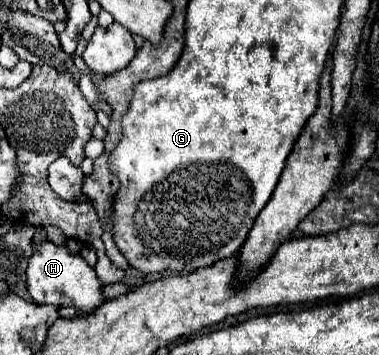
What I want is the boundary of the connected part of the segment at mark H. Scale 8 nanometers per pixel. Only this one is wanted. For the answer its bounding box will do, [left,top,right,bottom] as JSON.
[27,240,107,314]

